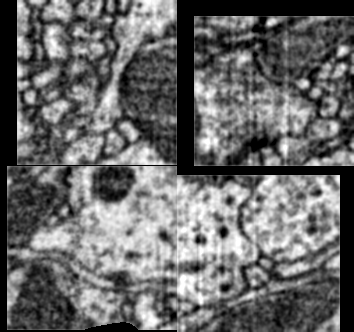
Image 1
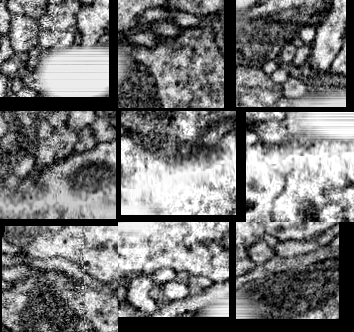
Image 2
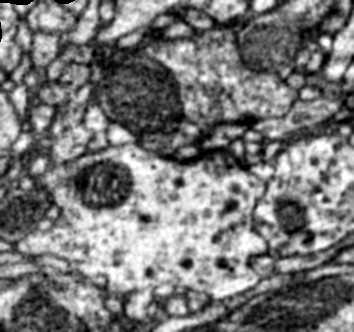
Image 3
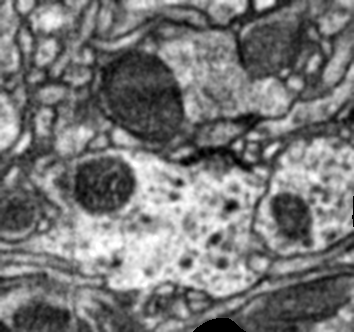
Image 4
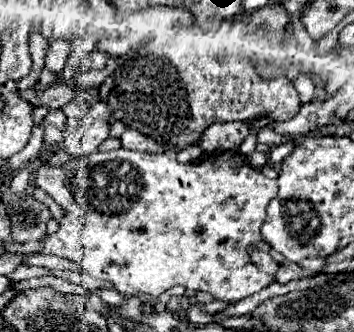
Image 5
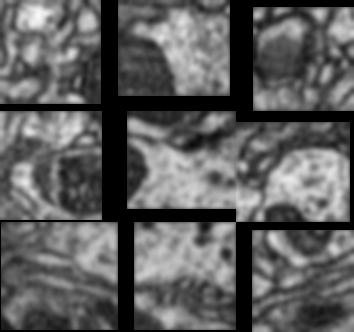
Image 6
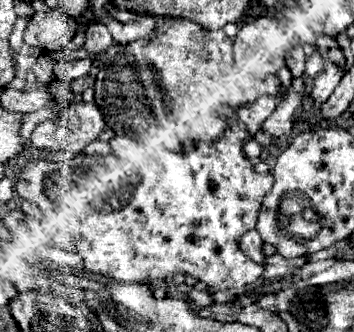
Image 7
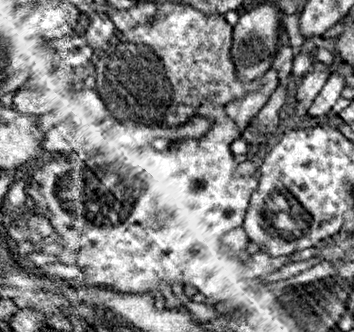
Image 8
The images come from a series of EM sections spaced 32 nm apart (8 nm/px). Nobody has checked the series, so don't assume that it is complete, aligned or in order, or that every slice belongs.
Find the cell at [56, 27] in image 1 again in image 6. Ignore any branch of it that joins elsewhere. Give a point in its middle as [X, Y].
[32, 54]

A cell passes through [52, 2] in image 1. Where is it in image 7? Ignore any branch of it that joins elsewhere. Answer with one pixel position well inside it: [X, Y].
[52, 30]

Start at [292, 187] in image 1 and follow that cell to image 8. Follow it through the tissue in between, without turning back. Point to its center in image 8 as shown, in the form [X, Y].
[309, 180]

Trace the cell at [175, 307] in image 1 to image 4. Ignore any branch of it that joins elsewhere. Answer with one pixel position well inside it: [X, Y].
[179, 308]

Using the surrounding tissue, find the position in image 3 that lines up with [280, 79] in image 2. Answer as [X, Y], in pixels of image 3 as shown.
[297, 82]

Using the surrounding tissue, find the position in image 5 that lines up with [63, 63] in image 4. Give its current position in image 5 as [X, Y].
[73, 65]

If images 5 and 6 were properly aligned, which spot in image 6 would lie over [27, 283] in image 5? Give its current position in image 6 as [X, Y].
[18, 279]

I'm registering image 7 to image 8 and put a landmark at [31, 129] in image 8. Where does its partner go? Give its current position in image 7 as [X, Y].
[18, 127]

